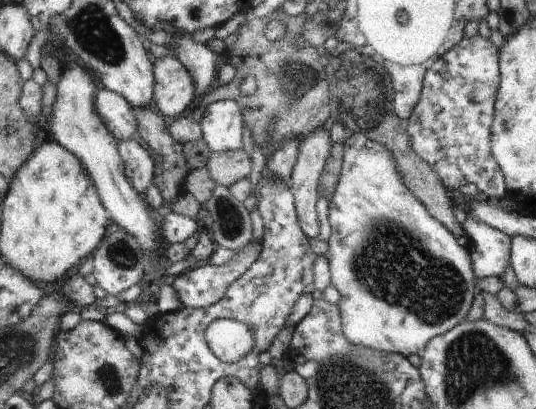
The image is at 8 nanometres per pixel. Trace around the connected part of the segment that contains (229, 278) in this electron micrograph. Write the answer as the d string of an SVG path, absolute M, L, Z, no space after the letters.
M263 238L260 240L254 240L245 245L247 251L255 251L254 254L247 254L246 258L235 257L225 265L200 265L195 264L189 269L181 272L170 285L173 288L175 297L178 298L183 308L208 308L216 303L219 303L227 293L232 283L235 283L249 268L249 262L253 259L253 256L261 249Z

